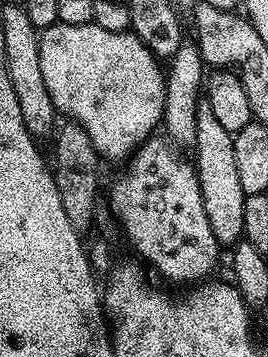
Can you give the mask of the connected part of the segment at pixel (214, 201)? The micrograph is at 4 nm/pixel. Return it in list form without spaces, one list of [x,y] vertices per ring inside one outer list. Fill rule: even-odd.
[[[200,106],[197,110],[197,138],[193,145],[193,163],[195,173],[199,176],[201,186],[201,202],[205,202],[205,215],[209,218],[209,226],[213,226],[213,234],[219,239],[220,245],[233,246],[243,235],[243,223],[245,222],[245,198],[247,197],[241,190],[241,181],[237,175],[237,161],[233,155],[233,142],[235,137],[221,122],[217,122],[217,117],[213,115],[213,110],[206,106]]]

